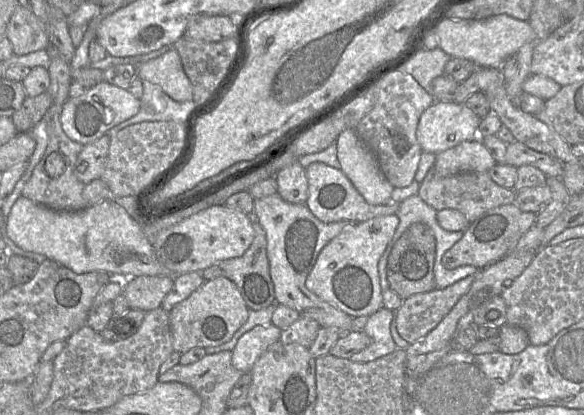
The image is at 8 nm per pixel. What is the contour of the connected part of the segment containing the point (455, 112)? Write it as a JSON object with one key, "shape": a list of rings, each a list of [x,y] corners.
{"shape":[[[435,101],[420,116],[416,130],[417,141],[422,151],[437,154],[463,141],[478,138],[477,128],[480,121],[481,118],[464,104],[456,103],[455,101]]]}

